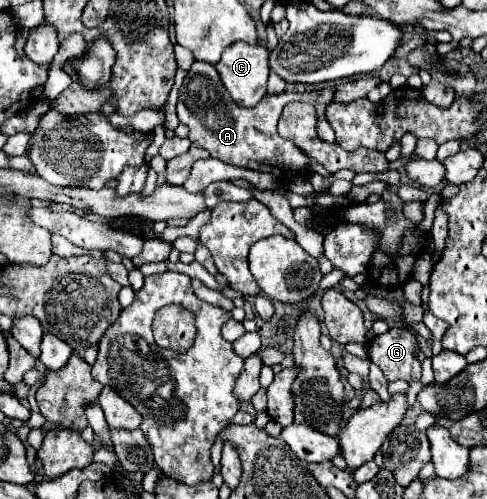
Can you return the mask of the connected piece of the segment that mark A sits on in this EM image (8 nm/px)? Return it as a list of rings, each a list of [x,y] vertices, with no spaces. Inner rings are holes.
[[[203,62],[193,64],[193,68],[189,70],[187,84],[189,82],[191,84],[201,82],[201,90],[193,92],[187,86],[181,88],[181,96],[177,102],[177,116],[183,124],[189,126],[189,140],[199,148],[209,150],[211,158],[219,158],[227,164],[243,166],[243,168],[251,168],[251,170],[259,170],[259,172],[273,172],[273,174],[281,176],[281,182],[285,182],[287,178],[291,178],[297,172],[309,170],[307,156],[299,148],[295,148],[289,140],[281,138],[277,132],[277,122],[279,122],[283,106],[289,100],[297,100],[297,94],[289,96],[287,92],[283,92],[283,94],[275,94],[275,96],[265,96],[257,106],[241,108],[229,98],[215,68],[209,64],[203,64]],[[205,90],[215,90],[215,92],[207,92],[209,100],[205,104],[199,104]],[[193,94],[197,94],[197,102],[193,102],[193,98],[189,102],[189,96],[193,96]],[[211,96],[215,96],[215,102],[211,102]]]

